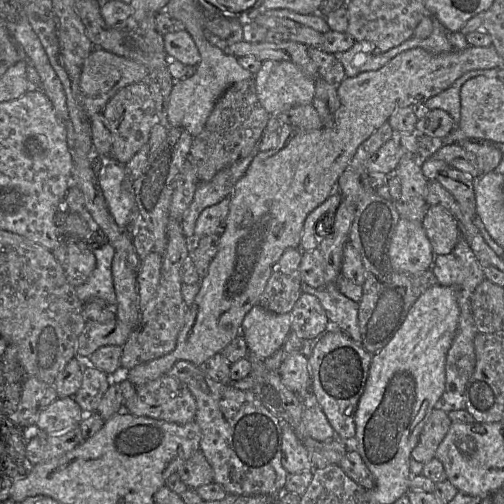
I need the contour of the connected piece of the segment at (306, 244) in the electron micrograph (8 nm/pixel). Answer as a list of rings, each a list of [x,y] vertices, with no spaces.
[[[336,189],[322,204],[307,215],[300,241],[302,251],[318,248],[316,234],[325,237],[333,232],[335,214],[341,199],[341,193]]]

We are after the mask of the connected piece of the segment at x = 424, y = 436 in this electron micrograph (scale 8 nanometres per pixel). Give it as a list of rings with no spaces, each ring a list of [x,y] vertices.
[[[434,408],[423,427],[417,445],[411,451],[411,459],[426,464],[435,458],[437,448],[451,424],[452,420],[447,412]]]

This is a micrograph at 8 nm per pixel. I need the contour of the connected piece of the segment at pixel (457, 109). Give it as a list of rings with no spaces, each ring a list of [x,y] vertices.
[[[498,69],[473,70],[465,73],[458,78],[449,88],[436,96],[426,100],[424,104],[430,109],[441,109],[450,114],[456,127],[458,127],[461,116],[461,98],[460,91],[463,84],[471,78],[477,76],[486,76],[497,78]]]

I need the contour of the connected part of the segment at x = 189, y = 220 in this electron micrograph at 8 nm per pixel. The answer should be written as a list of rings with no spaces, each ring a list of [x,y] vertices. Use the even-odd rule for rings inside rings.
[[[249,154],[232,164],[231,167],[219,171],[210,181],[199,183],[193,200],[181,221],[183,233],[187,238],[195,234],[196,221],[205,208],[231,196],[234,184],[245,173],[254,157],[255,155]]]

